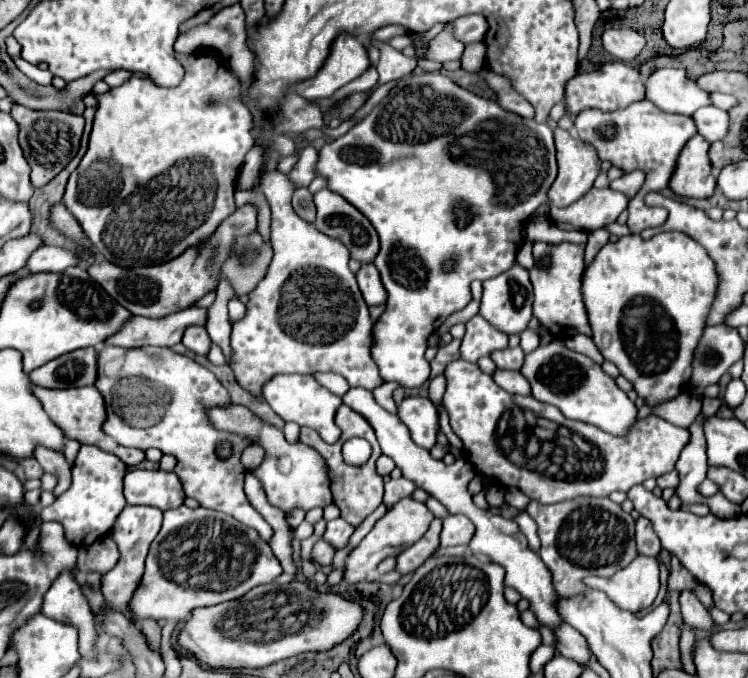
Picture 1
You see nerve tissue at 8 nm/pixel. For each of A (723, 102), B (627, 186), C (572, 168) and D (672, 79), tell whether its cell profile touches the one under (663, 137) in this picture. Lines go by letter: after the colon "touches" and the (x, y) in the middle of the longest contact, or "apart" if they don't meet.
A: apart
B: touches (642, 182)
C: touches (587, 144)
D: touches (665, 111)

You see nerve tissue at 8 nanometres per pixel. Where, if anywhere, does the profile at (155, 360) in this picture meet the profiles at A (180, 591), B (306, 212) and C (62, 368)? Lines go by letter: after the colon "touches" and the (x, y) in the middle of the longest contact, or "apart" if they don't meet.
A: touches (238, 521)
B: apart
C: touches (97, 366)

